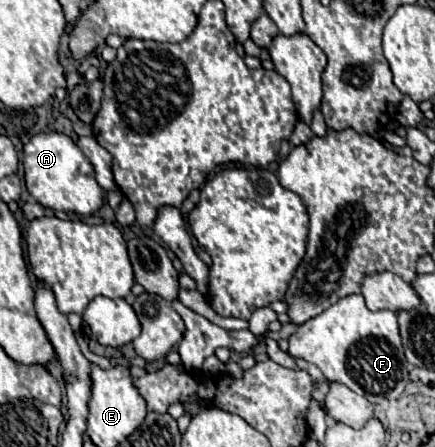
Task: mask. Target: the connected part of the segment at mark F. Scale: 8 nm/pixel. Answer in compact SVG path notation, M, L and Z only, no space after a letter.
M361 294L341 298L323 314L301 324L297 332L289 336L289 354L315 364L325 380L345 384L373 404L399 398L409 382L397 314L391 310L371 312Z

